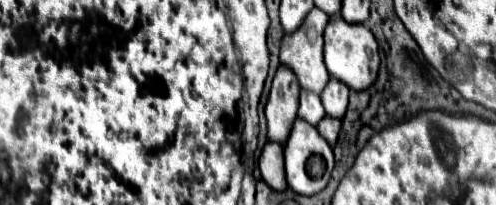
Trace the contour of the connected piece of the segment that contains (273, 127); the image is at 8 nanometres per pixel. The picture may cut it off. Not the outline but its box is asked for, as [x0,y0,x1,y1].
[265,65,299,145]

